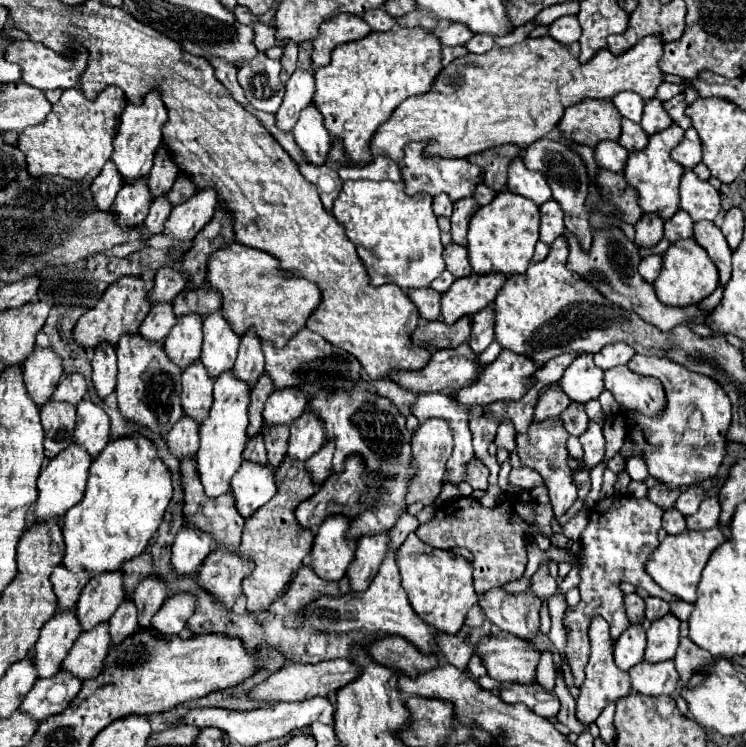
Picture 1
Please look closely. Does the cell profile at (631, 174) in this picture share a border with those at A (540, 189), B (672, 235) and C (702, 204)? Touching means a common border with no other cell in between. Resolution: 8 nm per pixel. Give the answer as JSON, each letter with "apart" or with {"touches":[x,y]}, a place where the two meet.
{"A":"apart","B":{"touches":[672,215]},"C":{"touches":[678,189]}}

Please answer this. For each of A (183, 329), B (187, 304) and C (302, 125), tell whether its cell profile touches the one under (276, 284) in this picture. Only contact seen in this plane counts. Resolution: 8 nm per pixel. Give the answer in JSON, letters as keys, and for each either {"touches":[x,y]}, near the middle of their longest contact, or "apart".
{"A":"apart","B":{"touches":[219,295]},"C":"apart"}

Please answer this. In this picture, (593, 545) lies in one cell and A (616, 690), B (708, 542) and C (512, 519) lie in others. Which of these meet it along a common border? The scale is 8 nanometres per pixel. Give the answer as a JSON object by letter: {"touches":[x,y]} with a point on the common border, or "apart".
{"A":{"touches":[590,645]},"B":{"touches":[655,581]},"C":"apart"}

